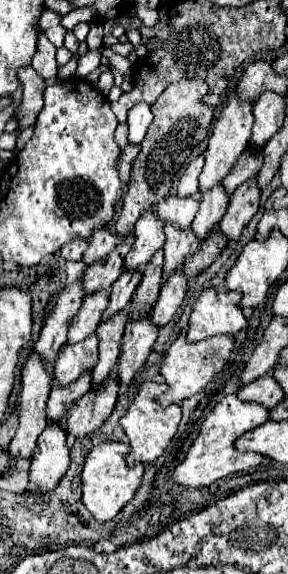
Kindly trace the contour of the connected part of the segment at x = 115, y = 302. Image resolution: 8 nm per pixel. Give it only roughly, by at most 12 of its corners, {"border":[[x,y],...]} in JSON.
{"border":[[123,272],[113,284],[101,322],[131,302],[139,272]]}

